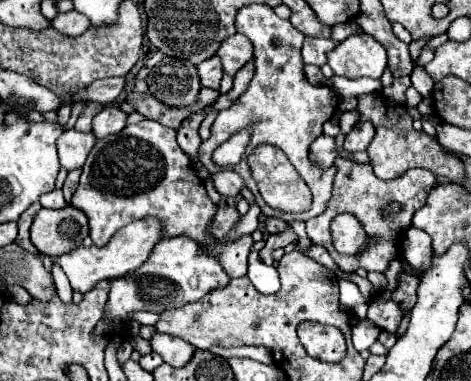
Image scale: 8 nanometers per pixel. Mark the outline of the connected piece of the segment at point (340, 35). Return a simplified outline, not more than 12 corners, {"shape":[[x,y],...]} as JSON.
{"shape":[[356,21],[336,24],[331,39],[341,42],[352,35]]}

